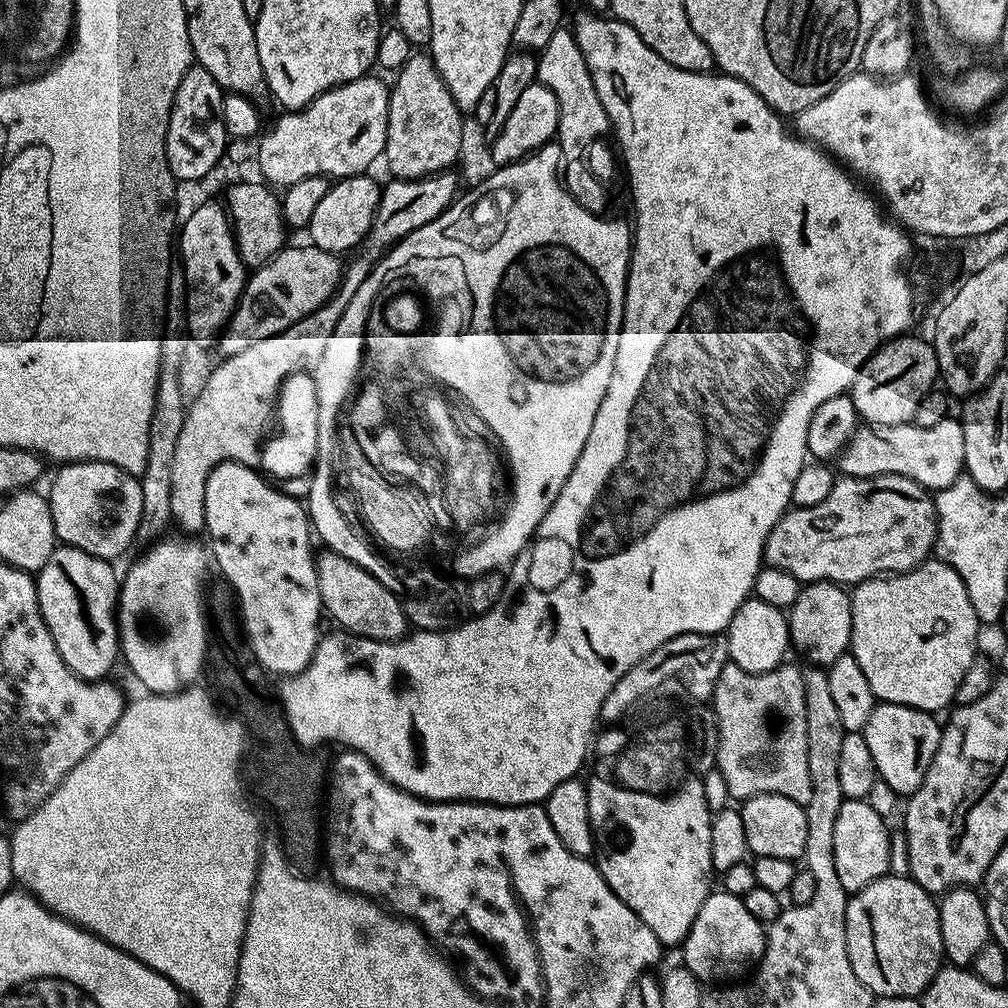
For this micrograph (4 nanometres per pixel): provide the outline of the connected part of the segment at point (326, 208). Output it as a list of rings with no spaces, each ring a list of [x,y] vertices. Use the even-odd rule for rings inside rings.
[[[372,174],[346,176],[337,179],[329,187],[328,193],[318,202],[314,214],[310,218],[306,235],[309,236],[311,247],[320,248],[323,252],[333,254],[351,253],[359,249],[372,228],[376,211],[380,205],[382,191],[381,181],[376,181]],[[351,248],[356,248],[352,249]]]

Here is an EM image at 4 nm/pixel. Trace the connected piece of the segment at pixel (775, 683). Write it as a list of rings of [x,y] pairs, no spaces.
[[[788,662],[769,672],[744,672],[737,664],[725,664],[712,692],[710,706],[716,711],[718,754],[716,768],[726,778],[728,795],[743,802],[769,792],[805,805],[810,802],[810,766],[806,763],[806,690],[804,673]]]

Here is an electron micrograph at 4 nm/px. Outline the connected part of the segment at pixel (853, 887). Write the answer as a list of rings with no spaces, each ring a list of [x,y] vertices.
[[[845,799],[842,810],[838,810],[838,822],[834,822],[834,867],[838,869],[842,886],[850,894],[862,891],[879,876],[889,875],[890,829],[884,824],[887,824],[885,817],[879,816],[867,799]]]

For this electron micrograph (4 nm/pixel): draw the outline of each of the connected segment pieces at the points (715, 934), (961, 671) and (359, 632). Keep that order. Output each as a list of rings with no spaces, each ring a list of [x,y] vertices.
[[[723,890],[713,891],[707,898],[702,902],[702,910],[698,910],[698,918],[694,918],[694,926],[690,926],[690,934],[684,939],[682,945],[682,951],[684,951],[684,960],[682,960],[683,967],[686,967],[696,976],[700,982],[705,980],[720,980],[716,982],[732,982],[735,976],[740,976],[744,971],[755,969],[760,963],[760,959],[764,956],[764,941],[766,939],[766,928],[765,925],[758,922],[758,918],[754,918],[754,914],[750,914],[750,910],[746,910],[743,899],[741,897],[730,894]]]
[[[929,558],[908,572],[873,576],[870,580],[861,580],[850,592],[852,598],[852,642],[850,655],[862,666],[862,674],[866,674],[866,682],[870,682],[870,690],[876,695],[877,701],[886,704],[905,704],[923,712],[939,713],[939,708],[947,709],[956,699],[958,682],[966,678],[966,670],[970,670],[973,660],[977,659],[976,635],[982,631],[980,619],[974,614],[974,606],[970,606],[970,594],[966,594],[966,586],[962,578],[948,564],[939,558]]]
[[[327,550],[321,553],[316,556],[320,602],[323,611],[327,615],[329,612],[343,631],[371,640],[398,640],[409,631],[404,605],[396,592],[386,590],[378,578],[371,576],[362,566],[350,562],[350,558],[342,558],[342,554]]]

